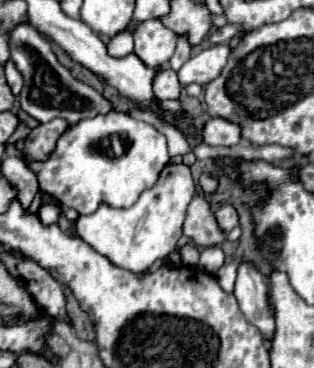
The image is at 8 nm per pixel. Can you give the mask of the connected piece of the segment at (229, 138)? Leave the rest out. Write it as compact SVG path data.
M209 119L203 129L203 143L207 145L235 145L241 141L239 127L227 119Z

